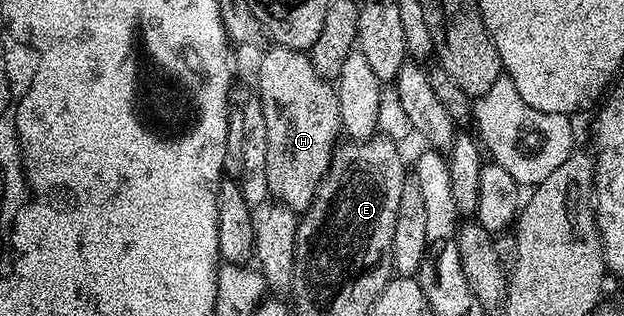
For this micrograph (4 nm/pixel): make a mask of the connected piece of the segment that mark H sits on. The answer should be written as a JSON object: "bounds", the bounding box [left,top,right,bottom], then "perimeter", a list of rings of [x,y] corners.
{"bounds":[256,45,342,213],"perimeter":[[[276,45],[270,48],[257,67],[256,91],[263,117],[267,117],[267,185],[270,196],[276,202],[286,203],[292,211],[303,213],[311,205],[317,187],[327,173],[329,162],[333,160],[333,152],[339,143],[337,135],[342,134],[339,101],[334,84],[319,77],[306,52]]]}

